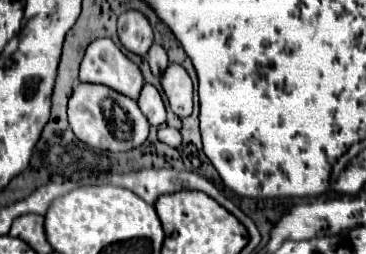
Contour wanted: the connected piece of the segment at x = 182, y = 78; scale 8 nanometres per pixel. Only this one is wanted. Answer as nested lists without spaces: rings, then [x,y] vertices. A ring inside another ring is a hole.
[[[171,62],[161,74],[161,86],[169,100],[171,110],[181,118],[189,116],[193,108],[193,82],[185,68]]]

